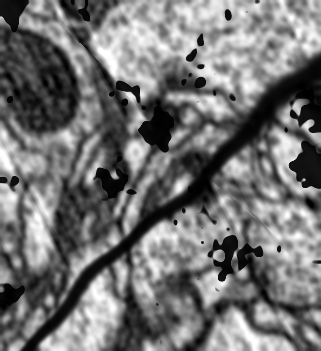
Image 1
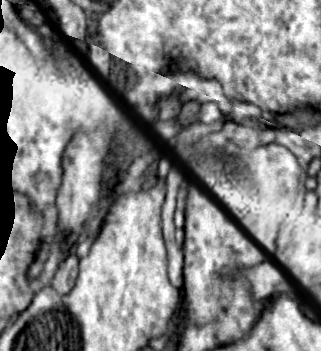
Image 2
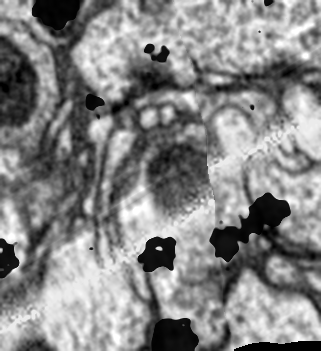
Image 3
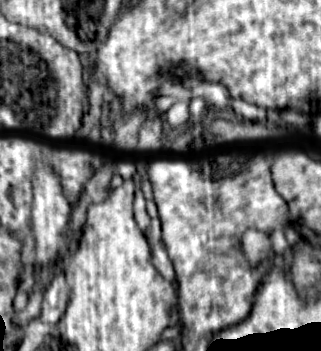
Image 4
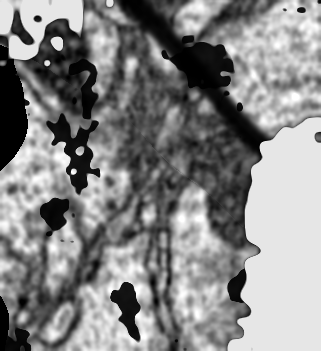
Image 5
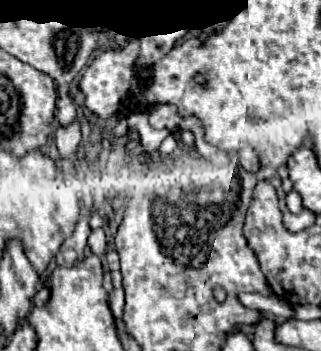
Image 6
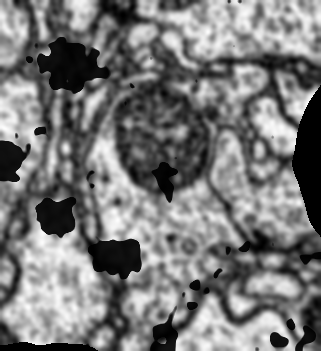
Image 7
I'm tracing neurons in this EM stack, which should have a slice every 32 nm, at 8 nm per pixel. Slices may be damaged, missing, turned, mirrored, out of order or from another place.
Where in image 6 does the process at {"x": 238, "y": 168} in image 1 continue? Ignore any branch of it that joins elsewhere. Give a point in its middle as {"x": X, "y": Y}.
{"x": 251, "y": 162}

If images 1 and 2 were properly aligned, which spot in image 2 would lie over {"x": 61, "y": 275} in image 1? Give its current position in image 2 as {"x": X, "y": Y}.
{"x": 97, "y": 223}

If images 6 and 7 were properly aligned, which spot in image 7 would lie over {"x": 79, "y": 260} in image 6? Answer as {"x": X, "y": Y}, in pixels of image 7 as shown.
{"x": 51, "y": 187}

